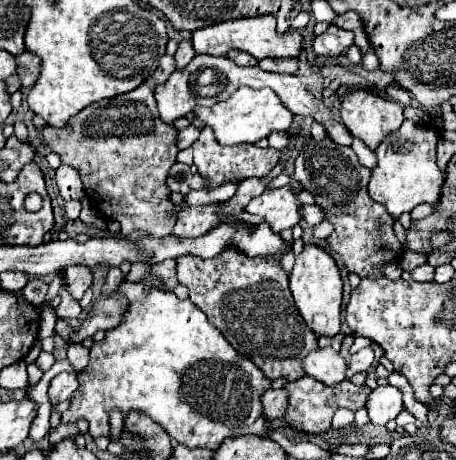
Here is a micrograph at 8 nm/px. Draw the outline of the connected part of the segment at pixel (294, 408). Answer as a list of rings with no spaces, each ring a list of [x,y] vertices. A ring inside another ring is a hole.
[[[308,375],[298,379],[298,381],[286,383],[284,389],[288,391],[286,423],[290,423],[298,431],[306,431],[306,433],[326,433],[330,429],[332,415],[336,413],[336,409],[346,407],[350,411],[358,411],[364,407],[368,395],[372,393],[370,387],[356,387],[348,379],[344,379],[344,383],[338,383],[336,387],[326,387]]]

